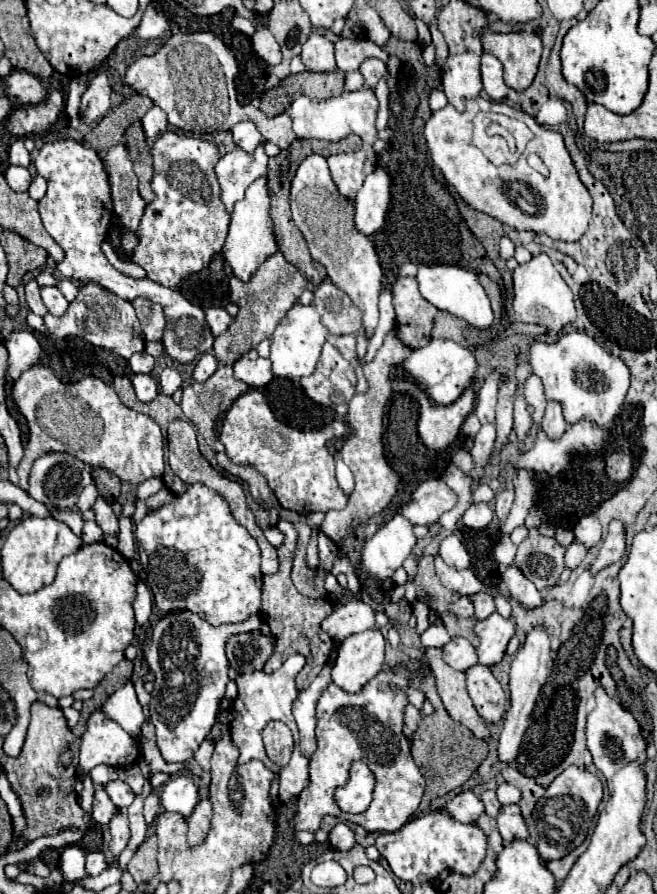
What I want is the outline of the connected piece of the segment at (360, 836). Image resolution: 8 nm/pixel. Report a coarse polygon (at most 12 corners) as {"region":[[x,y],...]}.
{"region":[[350,823],[358,843],[363,847],[374,845],[381,834],[367,832]]}

